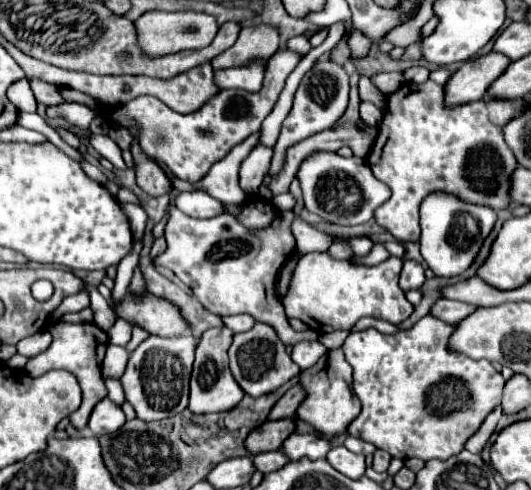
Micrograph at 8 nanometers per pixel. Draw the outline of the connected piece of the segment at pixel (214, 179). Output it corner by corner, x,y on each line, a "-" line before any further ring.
260,131
252,137
246,137
246,141
234,145
234,149
224,159
220,159
216,165
212,165
206,177
198,183
186,183
174,177
176,189
204,191
222,203
244,203
250,195
244,193
238,185
238,169
244,157
248,157
248,153
258,145
258,141
260,141

